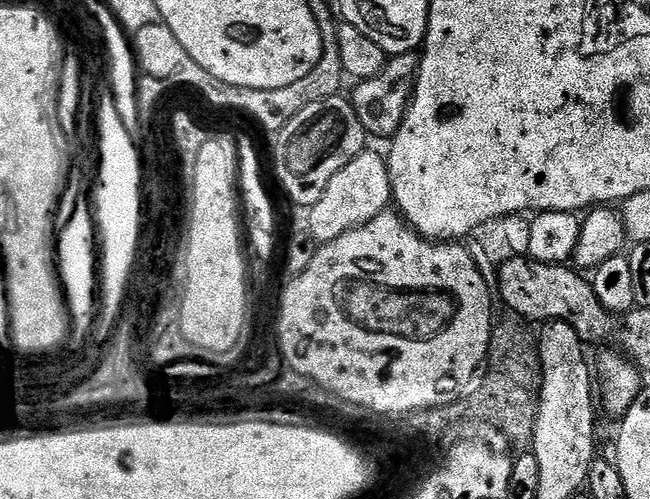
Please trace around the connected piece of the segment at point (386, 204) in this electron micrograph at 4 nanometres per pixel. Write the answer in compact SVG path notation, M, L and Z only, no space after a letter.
M365 150L354 158L354 162L346 162L334 178L330 178L330 186L326 186L326 194L318 198L313 208L307 209L308 223L306 229L312 239L320 244L328 244L334 238L342 238L350 230L378 218L378 214L389 211L392 204L392 187L388 173L388 161L371 150Z

